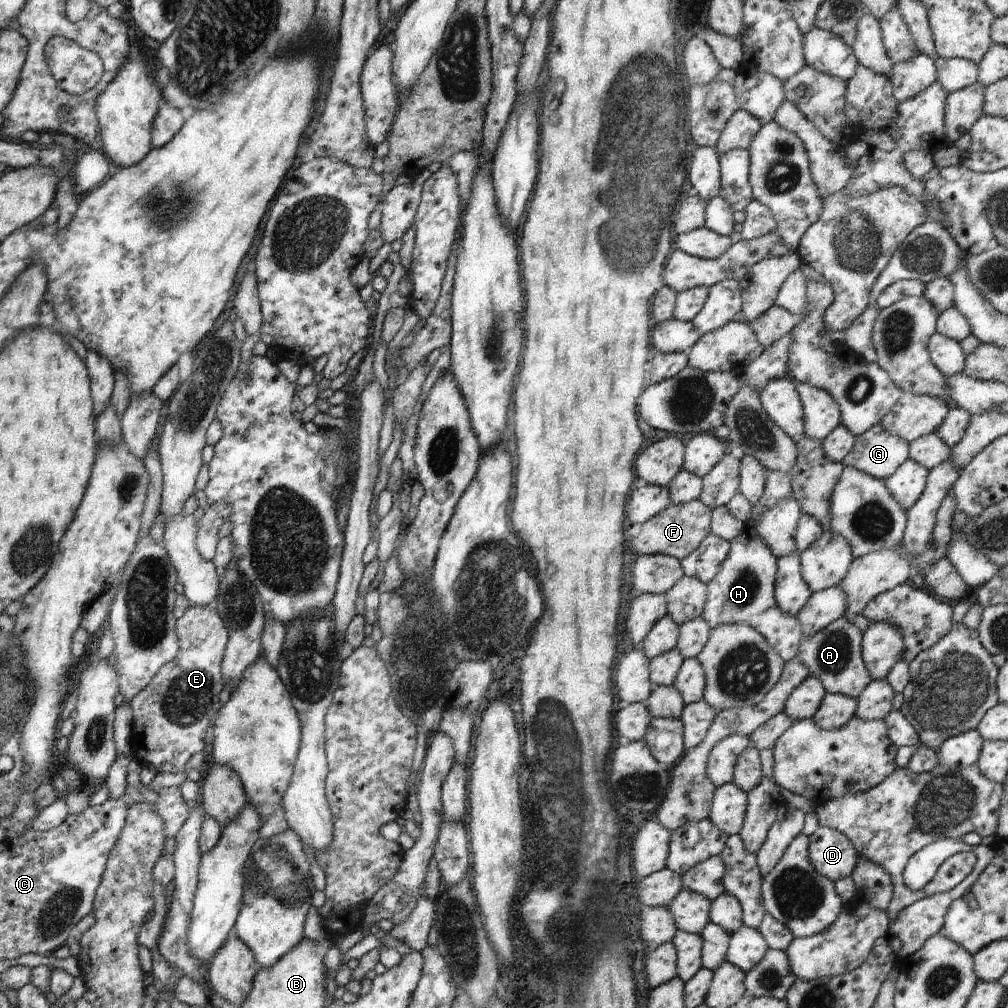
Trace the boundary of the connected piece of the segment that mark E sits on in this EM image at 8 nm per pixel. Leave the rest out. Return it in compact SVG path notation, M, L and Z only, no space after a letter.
M190 606L188 612L176 620L176 636L180 650L176 658L168 664L164 664L158 674L152 678L152 682L140 690L132 700L132 743L133 758L142 765L154 766L156 772L170 772L176 774L184 770L188 760L194 754L202 753L206 747L206 728L210 722L217 718L221 708L220 692L224 685L222 678L222 659L228 642L228 630L222 618L214 606Z

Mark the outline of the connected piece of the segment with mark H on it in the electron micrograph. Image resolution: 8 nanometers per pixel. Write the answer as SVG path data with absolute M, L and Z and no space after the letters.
M743 522L744 530L740 536L730 543L730 552L722 562L722 568L714 580L707 584L706 604L702 618L710 628L722 624L746 623L758 630L770 646L776 650L778 656L786 663L797 658L799 644L802 639L802 628L796 617L784 614L776 604L774 584L777 572L777 558L766 542L758 536L754 524Z

